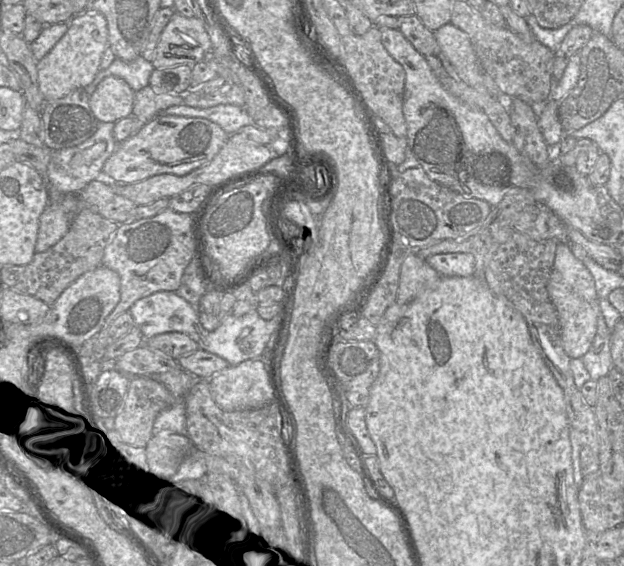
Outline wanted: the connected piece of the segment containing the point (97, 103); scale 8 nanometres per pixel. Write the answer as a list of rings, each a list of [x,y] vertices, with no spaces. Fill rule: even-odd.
[[[120,77],[103,79],[89,97],[89,106],[99,122],[117,122],[132,115],[135,91]]]

